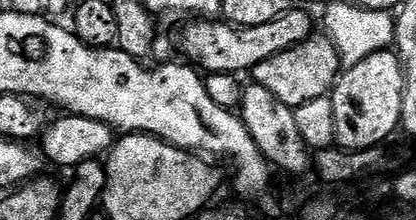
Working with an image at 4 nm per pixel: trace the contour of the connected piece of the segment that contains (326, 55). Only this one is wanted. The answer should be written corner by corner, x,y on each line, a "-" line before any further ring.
312,36
288,48
288,52
280,52
280,56
264,60
264,64
256,64
256,68
252,71
253,81
259,86
268,88
272,96
280,96
284,104
293,107
308,104
308,100
327,97
340,77
343,64
333,39
329,36
318,37

